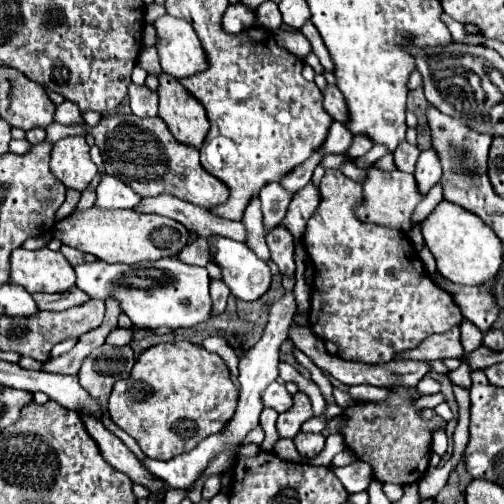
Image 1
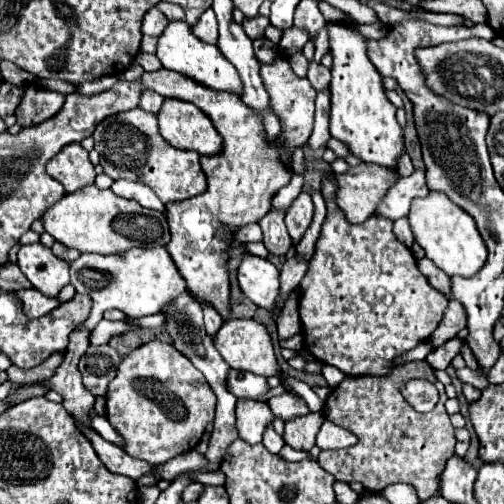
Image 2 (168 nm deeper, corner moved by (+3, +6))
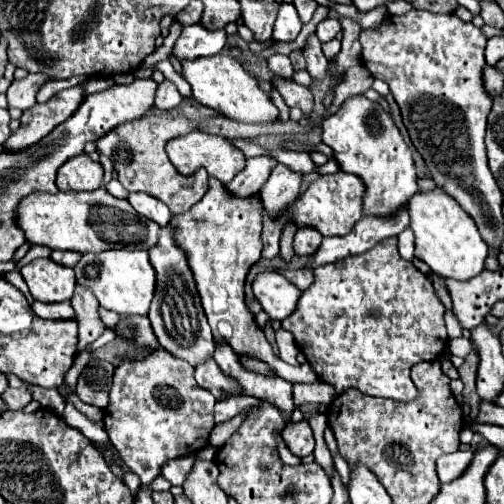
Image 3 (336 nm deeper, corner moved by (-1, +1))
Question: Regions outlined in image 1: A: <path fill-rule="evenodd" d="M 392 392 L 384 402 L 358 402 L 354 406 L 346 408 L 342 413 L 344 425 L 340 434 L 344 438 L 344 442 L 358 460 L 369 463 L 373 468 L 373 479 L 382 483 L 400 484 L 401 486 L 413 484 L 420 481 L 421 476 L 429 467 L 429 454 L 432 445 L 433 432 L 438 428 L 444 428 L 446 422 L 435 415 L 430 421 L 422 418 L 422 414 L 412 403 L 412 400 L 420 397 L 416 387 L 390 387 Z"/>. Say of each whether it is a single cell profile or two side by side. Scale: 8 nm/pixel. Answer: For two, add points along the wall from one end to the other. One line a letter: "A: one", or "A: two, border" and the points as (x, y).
A: one

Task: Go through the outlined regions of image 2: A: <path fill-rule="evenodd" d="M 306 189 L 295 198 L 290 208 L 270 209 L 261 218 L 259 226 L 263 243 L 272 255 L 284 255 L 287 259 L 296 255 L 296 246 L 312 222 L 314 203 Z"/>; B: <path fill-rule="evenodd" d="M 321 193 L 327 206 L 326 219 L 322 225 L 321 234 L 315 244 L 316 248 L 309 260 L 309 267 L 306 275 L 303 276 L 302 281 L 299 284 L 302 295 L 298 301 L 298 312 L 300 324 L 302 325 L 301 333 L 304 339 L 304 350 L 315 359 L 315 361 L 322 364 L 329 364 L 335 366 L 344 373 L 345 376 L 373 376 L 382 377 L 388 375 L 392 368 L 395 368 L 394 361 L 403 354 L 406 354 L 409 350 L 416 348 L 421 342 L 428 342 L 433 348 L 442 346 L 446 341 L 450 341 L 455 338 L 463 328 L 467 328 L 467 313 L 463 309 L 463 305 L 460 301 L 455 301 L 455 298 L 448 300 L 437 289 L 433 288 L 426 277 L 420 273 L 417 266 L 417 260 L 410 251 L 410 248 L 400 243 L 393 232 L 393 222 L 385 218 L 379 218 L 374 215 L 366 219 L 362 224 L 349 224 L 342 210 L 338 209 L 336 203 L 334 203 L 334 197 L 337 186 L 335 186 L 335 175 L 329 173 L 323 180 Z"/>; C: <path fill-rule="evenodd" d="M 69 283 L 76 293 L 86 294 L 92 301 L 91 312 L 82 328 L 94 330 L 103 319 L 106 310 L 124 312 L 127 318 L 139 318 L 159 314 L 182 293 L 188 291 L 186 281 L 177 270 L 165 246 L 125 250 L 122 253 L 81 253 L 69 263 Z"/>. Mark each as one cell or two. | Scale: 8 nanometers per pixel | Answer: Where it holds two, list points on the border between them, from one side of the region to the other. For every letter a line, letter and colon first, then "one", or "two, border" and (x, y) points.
A: two, border (286, 211), (284, 224), (290, 238), (290, 245), (285, 255)
B: two, border (449, 300), (439, 323), (429, 335), (427, 341)
C: one

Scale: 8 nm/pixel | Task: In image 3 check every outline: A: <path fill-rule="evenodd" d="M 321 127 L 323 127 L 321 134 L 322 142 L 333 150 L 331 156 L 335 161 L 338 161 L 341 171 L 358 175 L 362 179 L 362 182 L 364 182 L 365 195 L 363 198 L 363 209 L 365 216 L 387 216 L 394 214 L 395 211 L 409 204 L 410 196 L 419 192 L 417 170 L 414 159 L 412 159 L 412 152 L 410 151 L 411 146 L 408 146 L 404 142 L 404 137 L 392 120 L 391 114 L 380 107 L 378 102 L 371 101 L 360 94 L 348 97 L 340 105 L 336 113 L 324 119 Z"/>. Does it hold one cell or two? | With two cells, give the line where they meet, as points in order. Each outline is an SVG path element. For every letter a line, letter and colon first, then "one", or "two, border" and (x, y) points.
A: one

